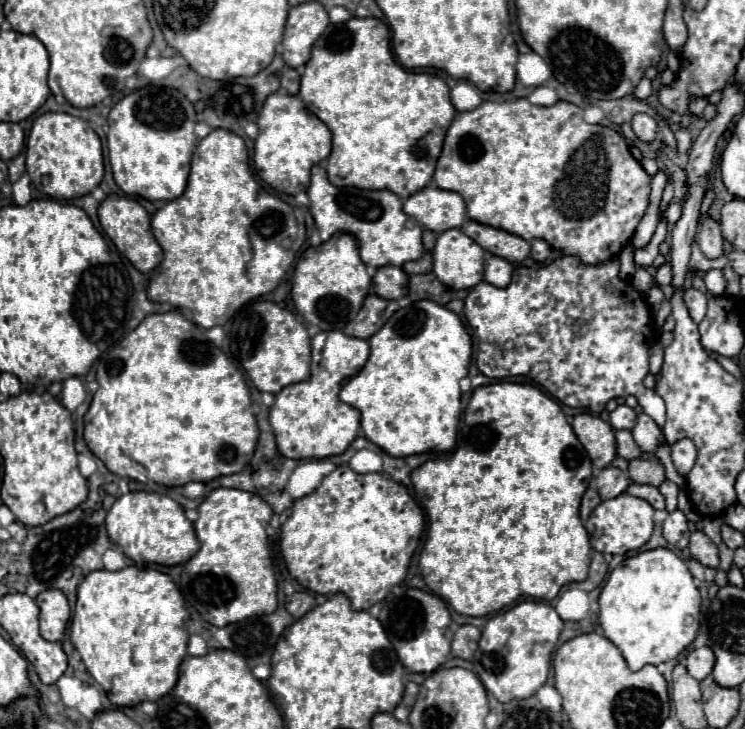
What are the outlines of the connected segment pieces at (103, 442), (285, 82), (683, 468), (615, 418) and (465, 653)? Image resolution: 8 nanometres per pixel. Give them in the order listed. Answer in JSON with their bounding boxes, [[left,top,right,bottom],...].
[[84,311,258,487],[280,65,300,95],[672,439,696,477],[610,405,636,431],[452,625,480,659]]

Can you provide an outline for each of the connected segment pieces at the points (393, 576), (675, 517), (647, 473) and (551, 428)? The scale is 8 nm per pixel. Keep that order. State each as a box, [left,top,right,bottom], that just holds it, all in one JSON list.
[[280,465,424,609],[662,511,690,549],[628,453,666,487],[412,381,592,617]]

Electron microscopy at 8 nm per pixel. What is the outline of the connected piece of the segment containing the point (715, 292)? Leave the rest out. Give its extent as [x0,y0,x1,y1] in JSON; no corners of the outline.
[704,269,726,297]

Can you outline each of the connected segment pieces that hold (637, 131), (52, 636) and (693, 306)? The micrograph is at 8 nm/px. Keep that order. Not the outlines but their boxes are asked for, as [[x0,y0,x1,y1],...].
[[630,113,658,143],[36,589,70,641],[684,289,706,323]]

